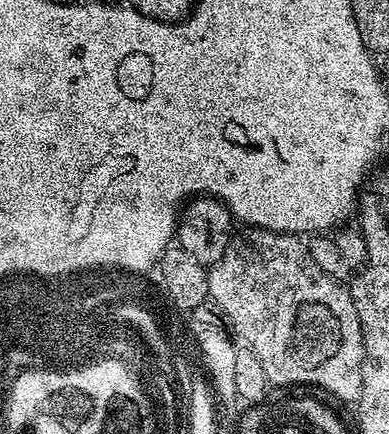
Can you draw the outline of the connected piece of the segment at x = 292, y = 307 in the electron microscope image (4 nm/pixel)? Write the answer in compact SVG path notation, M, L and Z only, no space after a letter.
M253 226L235 235L224 250L224 258L214 260L209 269L209 299L230 319L241 343L251 348L264 366L271 385L315 384L338 400L357 401L362 389L362 363L366 357L360 318L349 291L333 280L316 262L312 262L307 245L297 235L273 232Z

